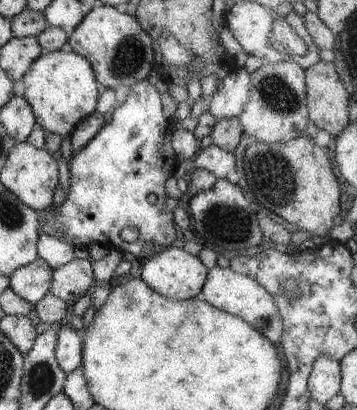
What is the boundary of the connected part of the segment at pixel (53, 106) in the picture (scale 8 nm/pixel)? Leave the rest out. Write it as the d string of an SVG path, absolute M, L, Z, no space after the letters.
M61 49L39 56L28 68L19 86L19 92L29 102L36 122L47 133L56 132L64 138L70 136L83 118L96 112L101 89L89 60L75 51Z

